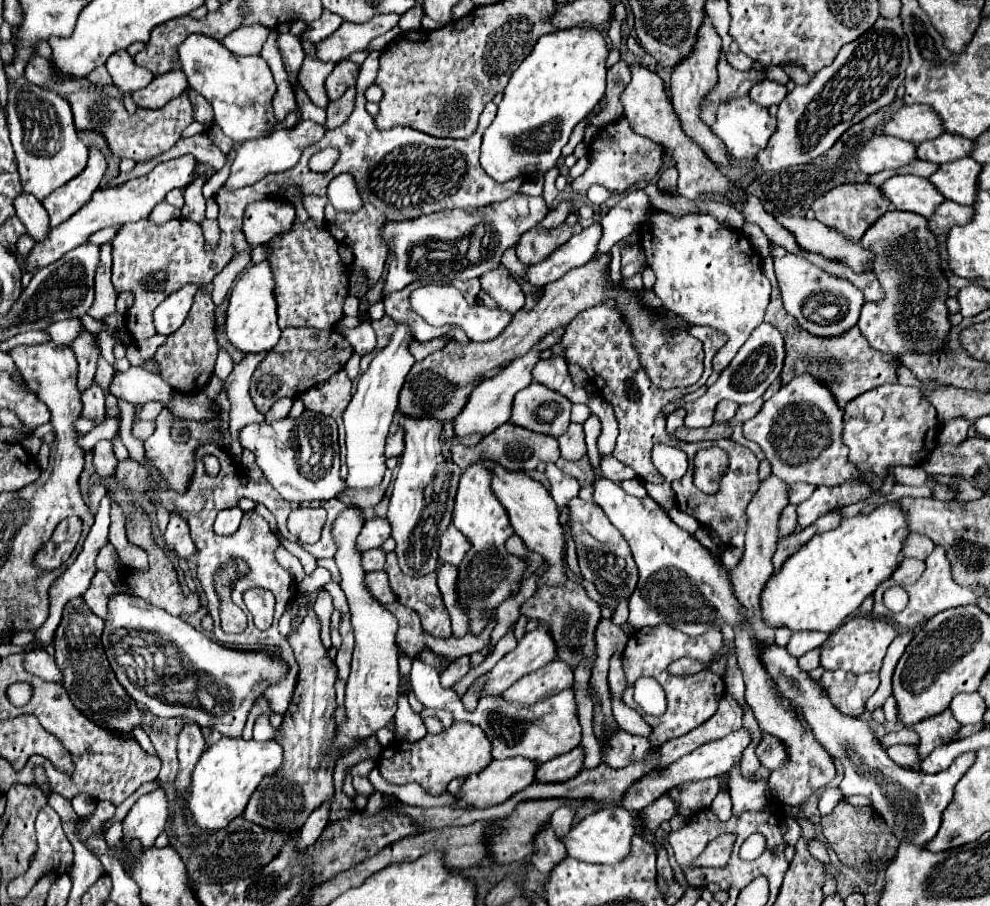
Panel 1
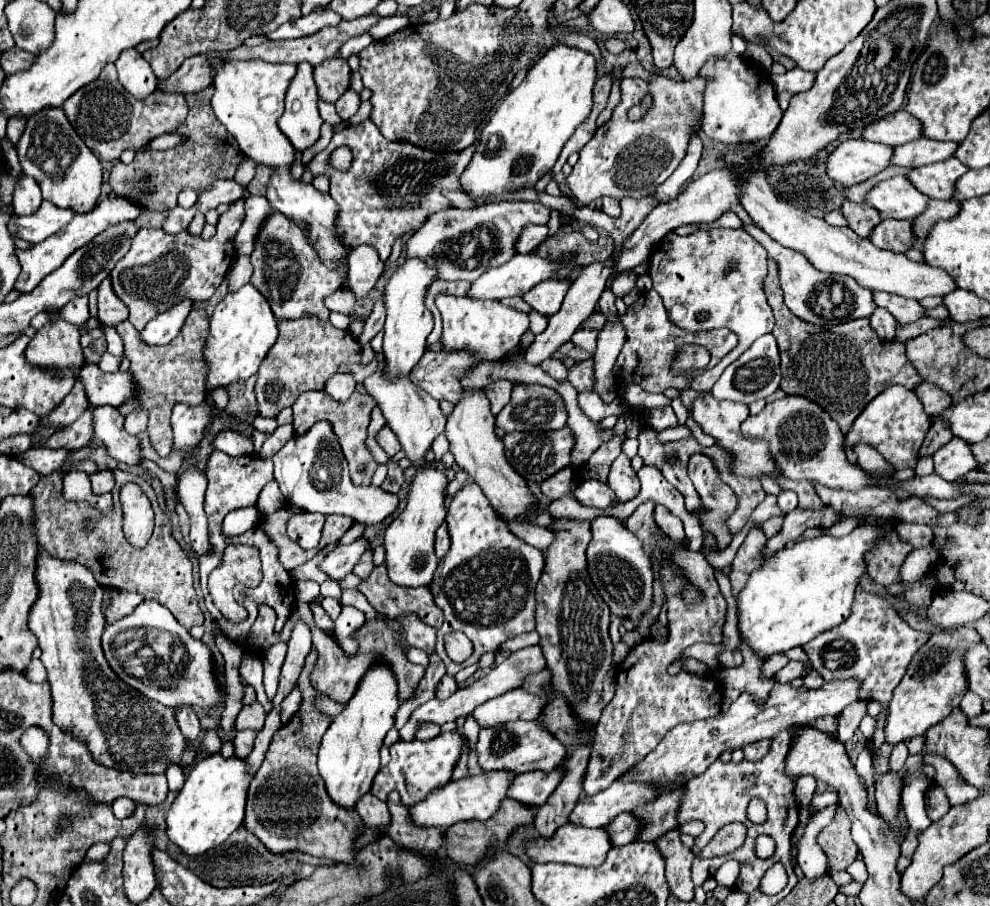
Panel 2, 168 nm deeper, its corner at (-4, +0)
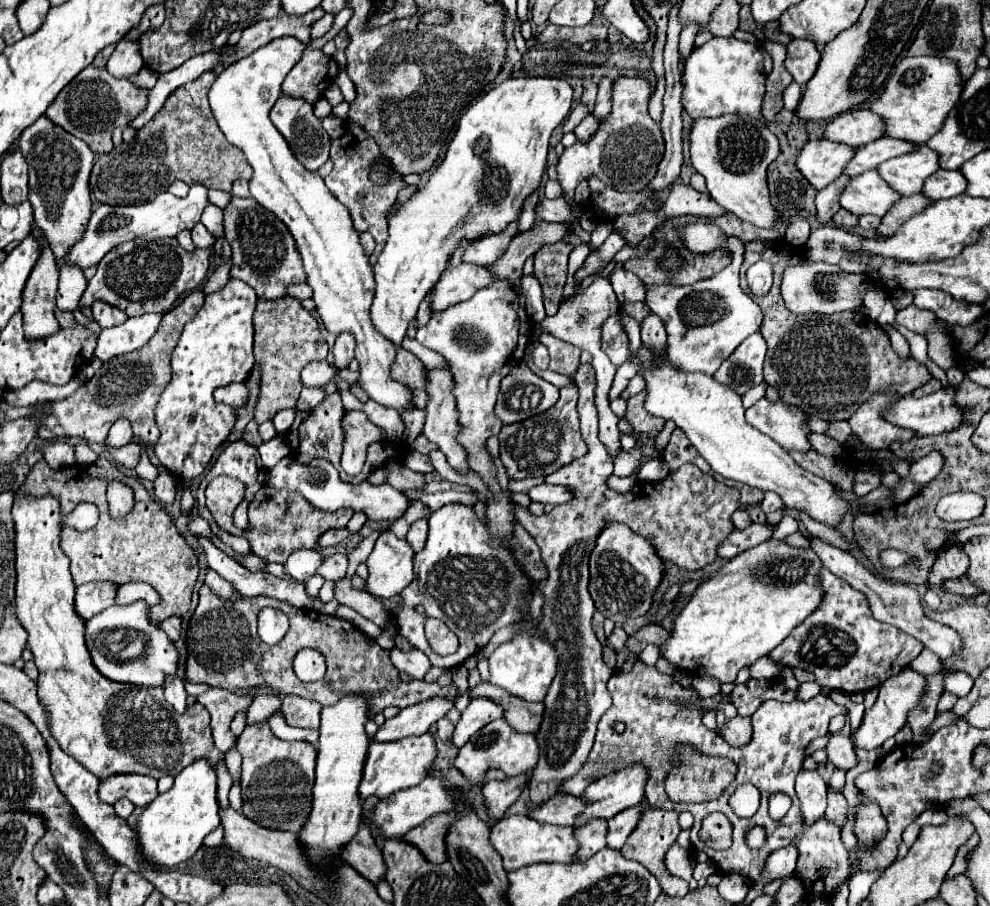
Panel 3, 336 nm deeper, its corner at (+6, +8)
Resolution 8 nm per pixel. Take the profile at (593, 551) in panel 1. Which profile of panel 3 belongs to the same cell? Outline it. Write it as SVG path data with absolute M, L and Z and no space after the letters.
M613 522L607 524L607 528L603 528L601 536L597 538L589 570L589 592L595 602L595 610L615 624L623 624L629 618L639 618L649 612L655 590L663 580L665 566L649 540L645 540L631 528Z

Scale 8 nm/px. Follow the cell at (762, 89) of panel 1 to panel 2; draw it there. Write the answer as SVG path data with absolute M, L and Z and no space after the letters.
M793 68L787 70L783 76L775 76L771 74L771 86L775 88L775 92L805 92L807 88L811 88L815 82L815 72L805 72L801 68Z

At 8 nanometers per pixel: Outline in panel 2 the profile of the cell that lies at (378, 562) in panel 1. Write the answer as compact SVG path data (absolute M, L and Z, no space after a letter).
M369 550L369 552L365 552L365 556L359 558L359 562L355 564L353 572L355 572L359 578L367 578L367 576L371 574L371 570L373 570L373 552Z

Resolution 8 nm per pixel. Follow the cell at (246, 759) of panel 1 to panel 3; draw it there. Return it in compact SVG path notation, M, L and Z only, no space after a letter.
M197 760L175 776L175 784L169 792L159 794L137 818L135 840L145 866L155 870L173 868L189 860L203 844L203 838L219 826L217 806L217 774L207 760Z

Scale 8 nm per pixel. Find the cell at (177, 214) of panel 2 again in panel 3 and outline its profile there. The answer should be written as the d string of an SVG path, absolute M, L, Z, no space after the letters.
M193 184L187 198L177 198L169 192L161 192L155 200L137 204L137 206L99 206L85 230L85 236L81 242L77 242L71 252L65 256L67 264L77 264L79 268L97 266L99 260L115 246L127 242L127 240L155 240L155 238L175 238L181 230L191 230L199 218L203 208L207 206L207 188L203 184Z

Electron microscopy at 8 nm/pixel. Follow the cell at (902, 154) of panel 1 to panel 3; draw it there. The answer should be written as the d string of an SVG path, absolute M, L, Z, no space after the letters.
M821 138L811 140L801 148L795 164L797 170L809 180L809 184L815 190L821 190L839 178L839 174L843 172L845 164L853 158L853 154L855 150L851 146L835 144Z

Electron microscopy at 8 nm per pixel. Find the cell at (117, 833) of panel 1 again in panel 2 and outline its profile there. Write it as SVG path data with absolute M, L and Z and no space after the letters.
M96 843L87 851L84 858L85 862L103 859L110 851L110 845L107 843Z

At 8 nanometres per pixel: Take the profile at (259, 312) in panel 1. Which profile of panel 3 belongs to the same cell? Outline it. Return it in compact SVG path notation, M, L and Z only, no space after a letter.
M229 280L221 290L207 294L201 310L185 324L179 344L171 356L173 378L163 390L157 406L155 406L155 424L161 430L161 436L155 444L155 454L159 462L179 480L191 480L205 472L213 452L227 442L237 416L231 406L213 400L213 392L219 386L227 386L231 382L247 382L255 358L253 358L253 312L257 306L257 294L241 280Z

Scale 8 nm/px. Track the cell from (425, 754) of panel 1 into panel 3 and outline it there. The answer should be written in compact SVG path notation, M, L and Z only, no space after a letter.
M427 732L425 736L409 736L405 740L395 740L395 742L371 742L367 750L367 758L363 764L363 778L359 784L359 796L365 800L369 796L377 796L379 800L389 798L393 792L411 788L419 784L427 770L431 768L435 760L435 740Z

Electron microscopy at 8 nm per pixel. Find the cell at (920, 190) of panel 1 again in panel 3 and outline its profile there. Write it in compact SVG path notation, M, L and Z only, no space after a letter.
M867 170L847 182L839 204L855 216L873 214L881 218L899 198L901 196L881 180L877 170Z

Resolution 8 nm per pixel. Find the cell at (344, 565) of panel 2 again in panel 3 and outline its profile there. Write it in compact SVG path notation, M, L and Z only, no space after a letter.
M315 548L313 550L297 550L285 560L283 568L285 568L287 576L291 576L293 580L307 582L315 574L315 570L321 566L321 560L323 558Z

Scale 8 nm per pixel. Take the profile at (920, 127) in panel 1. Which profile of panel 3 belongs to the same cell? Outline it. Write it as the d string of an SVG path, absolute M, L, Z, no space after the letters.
M857 108L829 120L823 130L823 138L857 148L861 144L877 140L881 132L883 132L883 122L873 112Z

